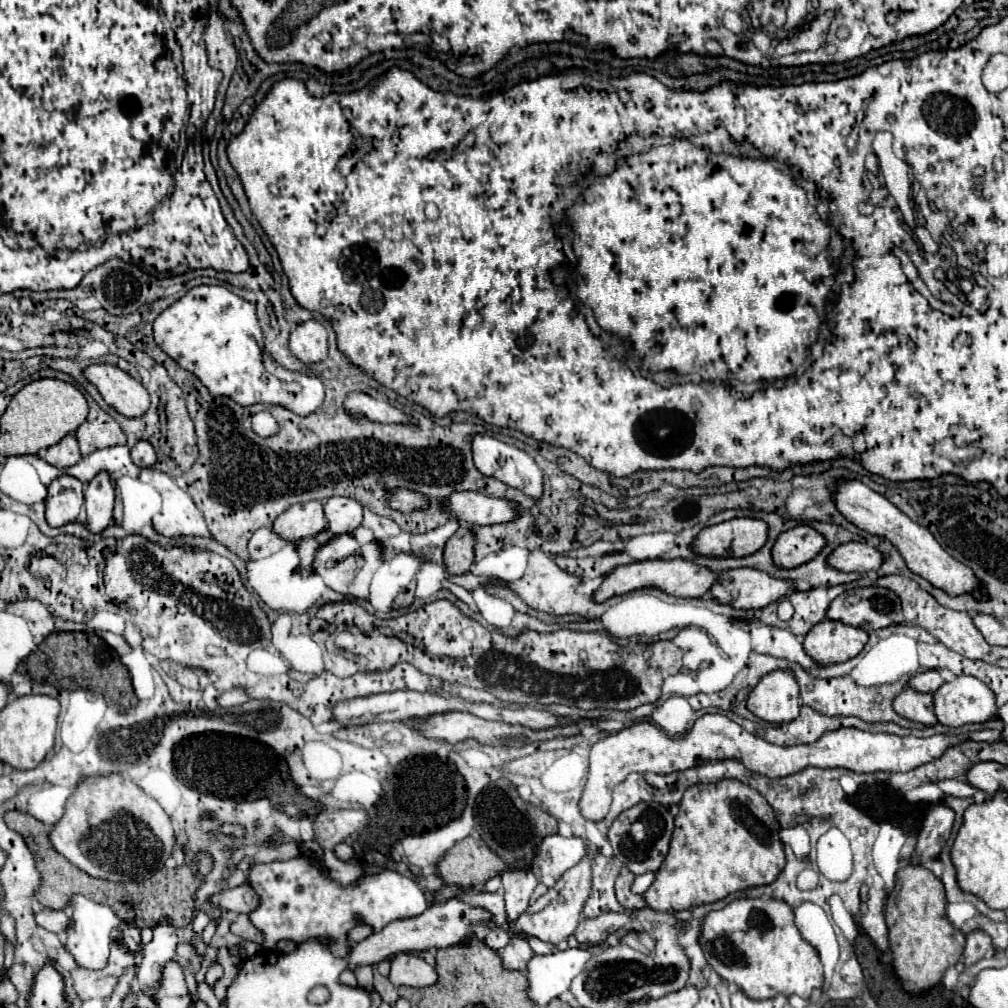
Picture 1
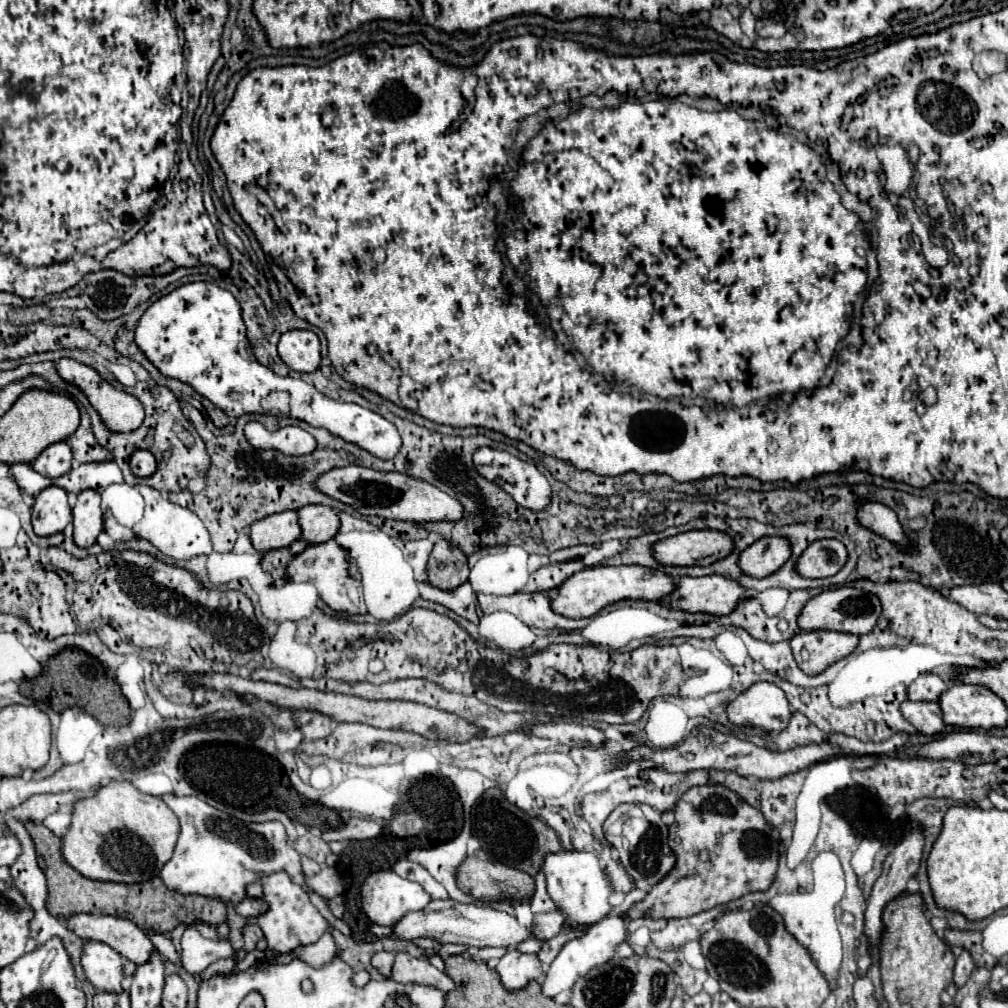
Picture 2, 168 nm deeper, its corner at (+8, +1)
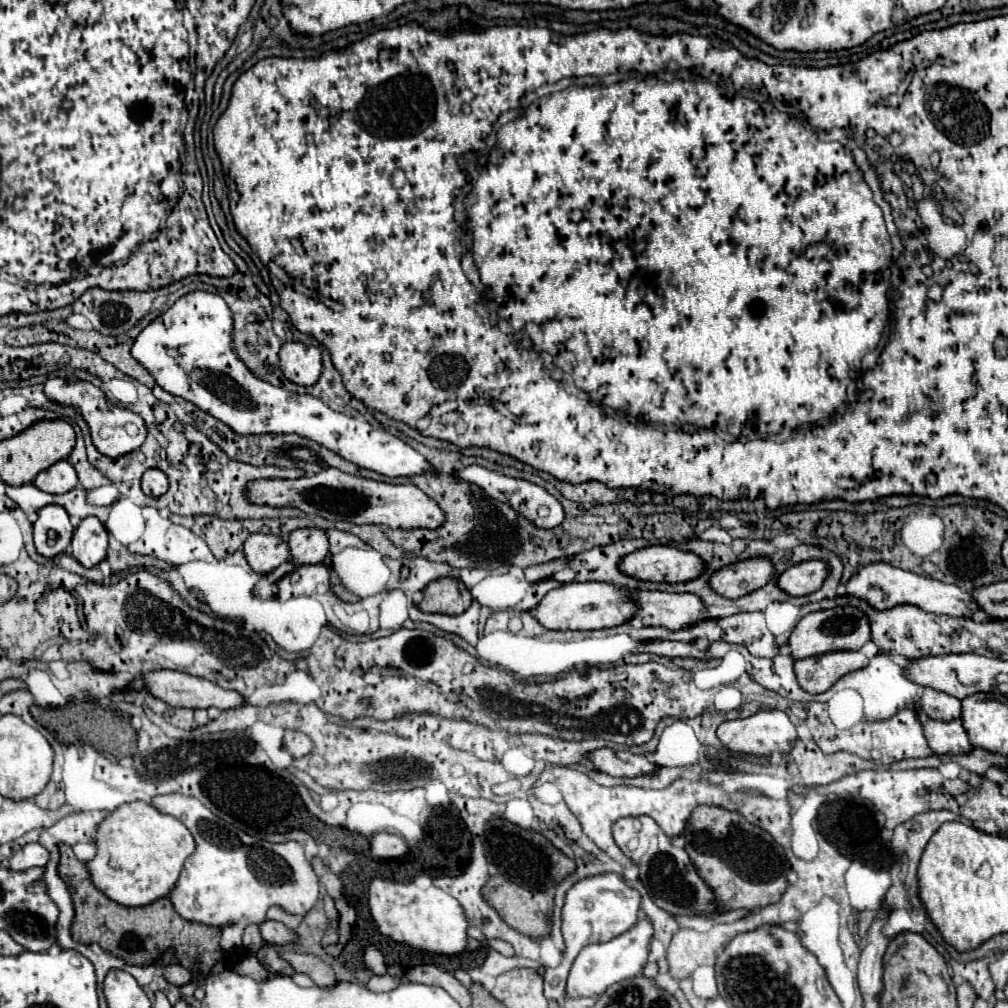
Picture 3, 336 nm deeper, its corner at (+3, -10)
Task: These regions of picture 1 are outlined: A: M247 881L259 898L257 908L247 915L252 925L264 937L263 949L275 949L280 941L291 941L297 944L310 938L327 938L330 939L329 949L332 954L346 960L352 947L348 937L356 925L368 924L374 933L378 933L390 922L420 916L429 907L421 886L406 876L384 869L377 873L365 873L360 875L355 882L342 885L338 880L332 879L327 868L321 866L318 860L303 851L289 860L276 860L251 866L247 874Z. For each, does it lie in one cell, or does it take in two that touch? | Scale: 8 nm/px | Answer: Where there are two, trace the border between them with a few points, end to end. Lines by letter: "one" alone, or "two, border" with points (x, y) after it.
A: one

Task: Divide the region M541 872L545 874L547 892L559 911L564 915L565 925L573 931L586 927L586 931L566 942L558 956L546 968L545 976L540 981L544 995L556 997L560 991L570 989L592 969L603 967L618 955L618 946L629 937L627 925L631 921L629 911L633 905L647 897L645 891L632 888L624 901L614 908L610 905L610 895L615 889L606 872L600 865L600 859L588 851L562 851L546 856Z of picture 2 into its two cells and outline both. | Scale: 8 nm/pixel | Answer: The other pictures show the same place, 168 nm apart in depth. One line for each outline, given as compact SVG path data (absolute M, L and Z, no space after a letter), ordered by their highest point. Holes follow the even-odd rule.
M562 851L546 856L541 872L545 874L547 892L559 911L564 915L565 925L573 931L575 928L587 927L589 925L600 924L604 917L613 909L610 905L610 895L615 889L612 887L612 882L606 872L606 869L600 865L600 859L594 853L588 851Z
M632 888L630 892L625 895L624 901L616 905L600 924L589 925L586 931L566 942L558 956L552 961L549 967L546 968L545 976L540 981L541 989L544 995L548 997L556 997L560 991L570 989L582 977L586 977L592 969L603 967L608 961L612 961L614 956L618 955L618 946L620 943L626 942L629 937L627 925L631 921L629 918L629 911L633 905L643 901L647 897L645 891L638 888Z

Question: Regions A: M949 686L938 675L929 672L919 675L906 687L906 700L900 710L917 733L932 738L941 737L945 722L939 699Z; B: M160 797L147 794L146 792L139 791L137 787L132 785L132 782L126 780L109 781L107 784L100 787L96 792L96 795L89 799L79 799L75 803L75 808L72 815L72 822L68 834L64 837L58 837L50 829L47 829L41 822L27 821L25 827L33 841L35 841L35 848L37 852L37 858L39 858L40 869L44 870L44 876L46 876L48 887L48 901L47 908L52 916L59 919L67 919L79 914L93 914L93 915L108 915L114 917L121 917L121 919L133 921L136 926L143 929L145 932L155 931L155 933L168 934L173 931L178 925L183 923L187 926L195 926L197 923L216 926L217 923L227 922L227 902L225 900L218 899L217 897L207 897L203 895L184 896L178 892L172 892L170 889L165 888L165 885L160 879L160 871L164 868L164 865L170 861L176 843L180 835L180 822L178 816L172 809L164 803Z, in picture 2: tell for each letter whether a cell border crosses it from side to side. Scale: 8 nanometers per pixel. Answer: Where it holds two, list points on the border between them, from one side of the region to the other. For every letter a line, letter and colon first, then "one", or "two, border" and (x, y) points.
A: two, border (906, 699), (922, 700), (938, 702)
B: two, border (61, 837), (63, 858), (81, 874), (93, 880), (135, 883), (158, 877)

